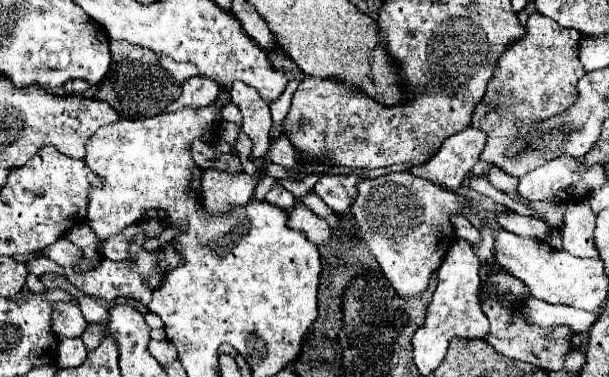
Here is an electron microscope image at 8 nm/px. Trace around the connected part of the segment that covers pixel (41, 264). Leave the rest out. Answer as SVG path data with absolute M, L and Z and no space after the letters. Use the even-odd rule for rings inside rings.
M49 257L31 259L27 265L29 265L29 271L31 271L33 275L37 275L37 277L43 277L43 275L47 275L47 273L65 275L65 269L63 269L59 263L55 263L53 259L49 259Z

